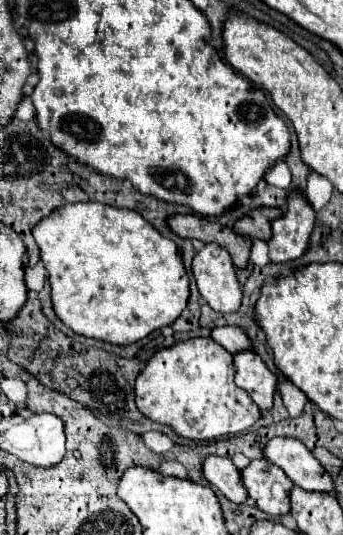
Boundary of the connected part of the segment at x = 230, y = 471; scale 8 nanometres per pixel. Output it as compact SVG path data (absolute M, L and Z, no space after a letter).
M209 456L203 464L203 472L207 482L219 488L231 502L243 504L249 498L247 488L241 484L241 472L229 458Z

